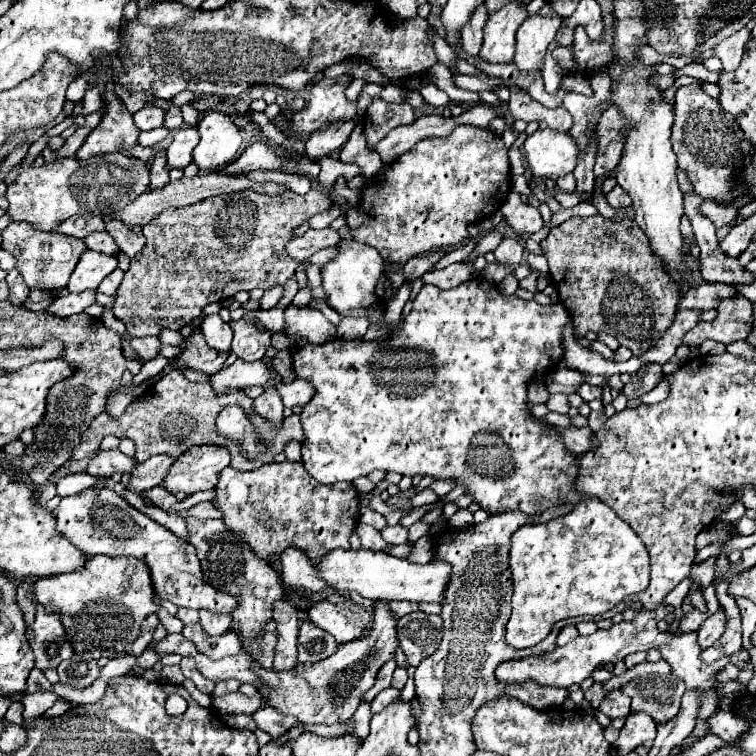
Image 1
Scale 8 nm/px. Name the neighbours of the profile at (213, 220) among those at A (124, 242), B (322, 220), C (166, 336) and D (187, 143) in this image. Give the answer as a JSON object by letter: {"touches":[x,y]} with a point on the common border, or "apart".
{"A":{"touches":[143,247]},"B":{"touches":[325,210]},"C":{"touches":[168,328]},"D":"apart"}

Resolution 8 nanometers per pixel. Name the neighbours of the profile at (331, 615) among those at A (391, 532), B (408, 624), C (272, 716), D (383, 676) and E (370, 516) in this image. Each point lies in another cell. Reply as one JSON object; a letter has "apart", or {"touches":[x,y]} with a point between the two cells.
{"A":"apart","B":"apart","C":"apart","D":"apart","E":"apart"}

